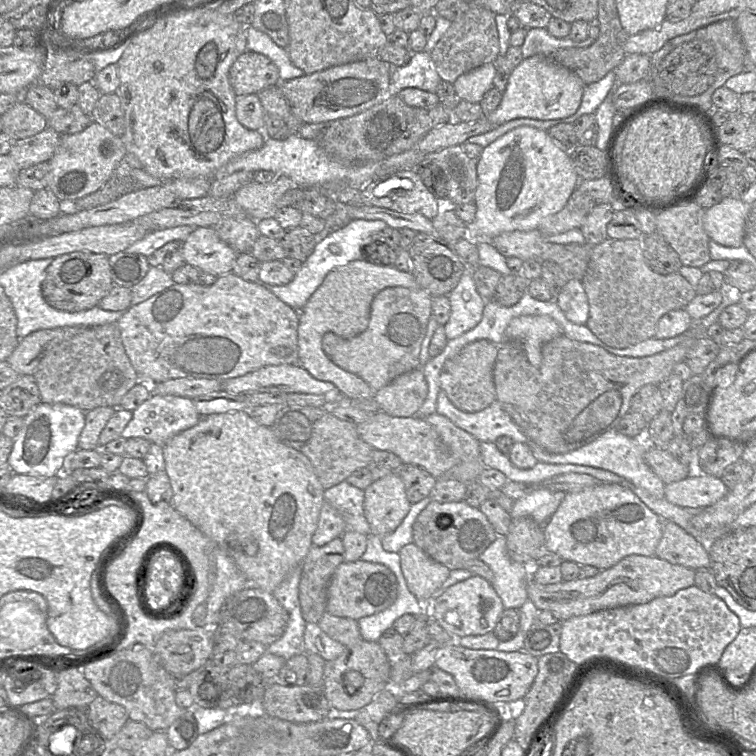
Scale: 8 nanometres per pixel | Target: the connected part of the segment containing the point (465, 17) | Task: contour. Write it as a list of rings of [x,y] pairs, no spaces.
[[[487,7],[470,9],[453,21],[430,52],[436,71],[442,80],[454,83],[461,75],[493,62],[499,55],[499,33],[495,21],[496,14]]]

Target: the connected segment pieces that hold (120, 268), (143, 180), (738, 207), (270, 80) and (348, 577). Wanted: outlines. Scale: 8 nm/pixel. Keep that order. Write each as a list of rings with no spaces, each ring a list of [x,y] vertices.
[[[118,252],[108,256],[111,279],[115,286],[131,288],[147,274],[149,264],[142,254]]]
[[[126,153],[114,175],[101,187],[101,193],[110,194],[110,201],[132,191],[161,185],[165,180],[152,177],[142,169],[140,161]]]
[[[723,197],[720,202],[705,209],[703,228],[709,238],[727,247],[743,244],[746,219],[751,205],[741,199]]]
[[[246,50],[231,65],[228,79],[238,97],[257,94],[267,87],[277,85],[279,72],[268,57]]]
[[[362,559],[355,562],[344,561],[337,567],[330,580],[326,612],[338,617],[359,620],[391,606],[397,598],[397,592],[396,577],[386,566]]]

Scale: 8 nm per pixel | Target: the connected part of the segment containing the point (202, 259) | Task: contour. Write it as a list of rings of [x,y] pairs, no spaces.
[[[213,227],[195,228],[181,244],[181,252],[186,264],[196,267],[200,272],[215,276],[232,273],[238,253],[220,239]]]

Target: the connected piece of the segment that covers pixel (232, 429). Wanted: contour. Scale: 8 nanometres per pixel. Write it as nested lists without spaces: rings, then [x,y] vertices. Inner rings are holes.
[[[228,411],[201,417],[196,425],[174,435],[163,445],[163,456],[165,472],[172,488],[170,504],[227,554],[251,586],[272,593],[293,568],[301,566],[312,546],[312,536],[318,526],[325,491],[315,474],[311,461],[303,453],[282,443],[271,428],[255,421],[249,411]]]

